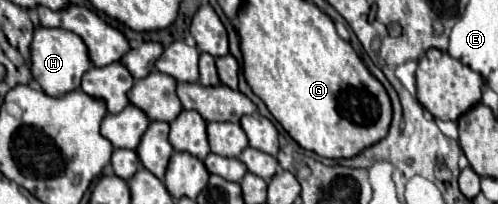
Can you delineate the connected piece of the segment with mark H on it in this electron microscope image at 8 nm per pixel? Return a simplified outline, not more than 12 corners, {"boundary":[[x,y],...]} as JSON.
{"boundary":[[38,27],[32,75],[50,97],[80,89],[92,67],[84,41]]}

